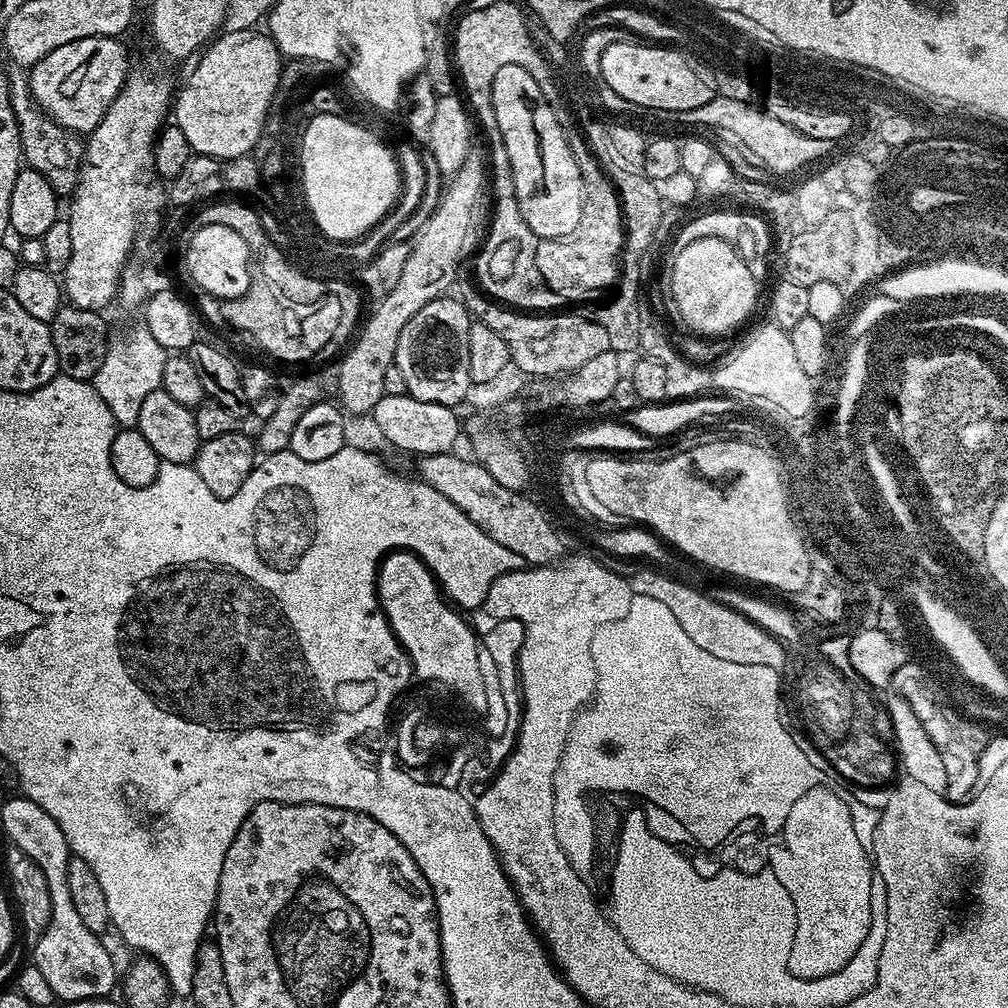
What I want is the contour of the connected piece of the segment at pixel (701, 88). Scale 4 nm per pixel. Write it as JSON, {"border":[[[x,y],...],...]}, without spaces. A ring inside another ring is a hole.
{"border":[[[629,42],[608,46],[606,52],[602,54],[599,79],[604,88],[609,88],[616,95],[621,95],[626,102],[634,104],[640,110],[641,108],[653,108],[656,112],[669,112],[669,114],[689,112],[702,106],[707,100],[711,100],[714,95],[694,74],[694,70],[675,47],[653,46],[648,42]]]}

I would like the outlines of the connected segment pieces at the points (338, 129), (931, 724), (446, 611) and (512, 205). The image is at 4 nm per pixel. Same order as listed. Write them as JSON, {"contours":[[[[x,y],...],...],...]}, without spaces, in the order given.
{"contours":[[[[344,114],[337,120],[318,120],[312,116],[303,127],[308,134],[304,140],[304,165],[310,207],[316,208],[318,222],[324,224],[327,232],[349,235],[352,241],[359,239],[391,210],[396,195],[400,193],[400,165],[396,163],[393,149],[384,148],[374,133],[360,132],[359,126]]],[[[908,662],[894,671],[888,685],[889,691],[892,690],[896,695],[901,696],[906,703],[910,704],[911,710],[915,713],[914,716],[922,720],[925,729],[927,729],[937,747],[945,768],[945,799],[952,803],[965,803],[975,789],[976,780],[978,779],[978,782],[981,779],[982,764],[980,768],[980,760],[987,753],[988,743],[992,737],[991,731],[983,723],[964,717],[955,709],[948,711],[946,716],[934,712],[926,717],[928,700],[924,695],[927,694],[928,690],[931,690],[936,696],[940,695],[942,684],[940,681],[930,678],[917,678],[920,670],[916,665],[917,663]]],[[[391,549],[377,568],[376,593],[392,632],[402,636],[403,646],[408,654],[414,655],[423,676],[439,676],[462,686],[472,693],[475,704],[482,704],[485,698],[472,644],[475,629],[454,612],[421,557],[408,549]]],[[[487,145],[486,160],[490,165],[490,192],[494,197],[491,205],[490,223],[486,235],[479,245],[480,257],[476,260],[476,276],[479,287],[492,300],[513,309],[518,306],[543,307],[558,304],[561,299],[538,274],[536,261],[536,245],[538,237],[530,226],[526,226],[526,218],[522,218],[522,210],[518,206],[518,198],[514,194],[514,178],[510,170],[510,158],[506,154],[506,146],[500,148],[500,160],[496,160],[496,148]]]]}

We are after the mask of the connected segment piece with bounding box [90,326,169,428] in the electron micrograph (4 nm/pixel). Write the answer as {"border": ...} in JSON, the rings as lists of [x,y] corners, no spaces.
{"border":[[[137,326],[121,336],[113,335],[108,345],[108,353],[98,366],[98,374],[94,374],[92,389],[110,406],[110,414],[115,423],[124,428],[136,428],[138,410],[142,410],[142,402],[154,390],[161,388],[162,366],[166,366],[169,353],[154,339],[148,328]]]}

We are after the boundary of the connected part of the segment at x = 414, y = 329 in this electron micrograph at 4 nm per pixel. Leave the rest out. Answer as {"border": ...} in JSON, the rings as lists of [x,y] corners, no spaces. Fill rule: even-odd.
{"border":[[[445,294],[440,299],[422,306],[406,330],[398,338],[395,366],[402,372],[408,387],[407,395],[422,402],[457,406],[473,387],[470,378],[470,326],[474,322],[459,299]]]}

